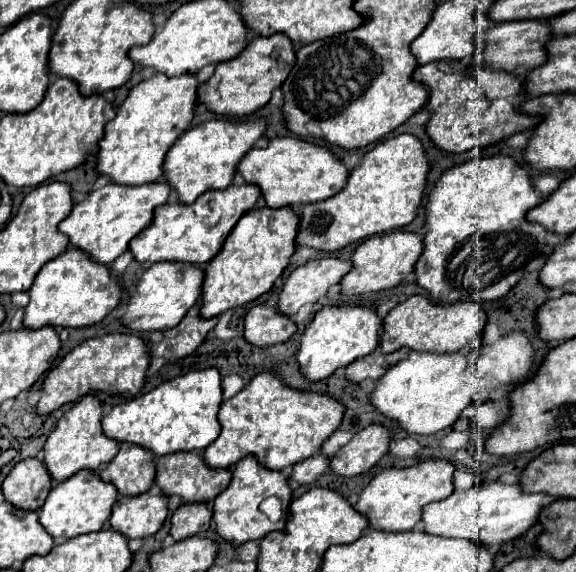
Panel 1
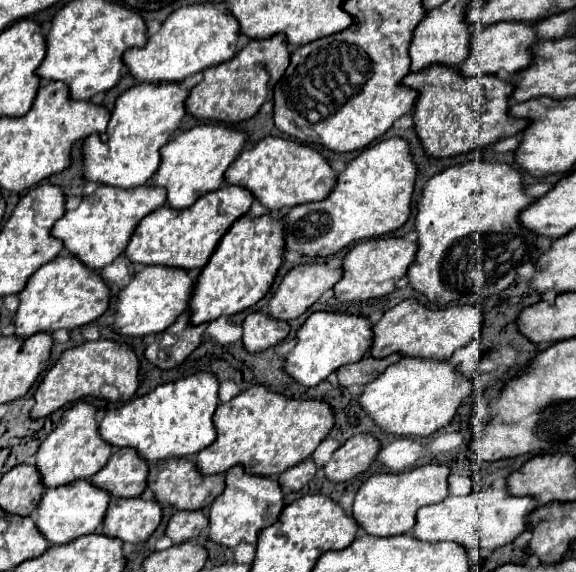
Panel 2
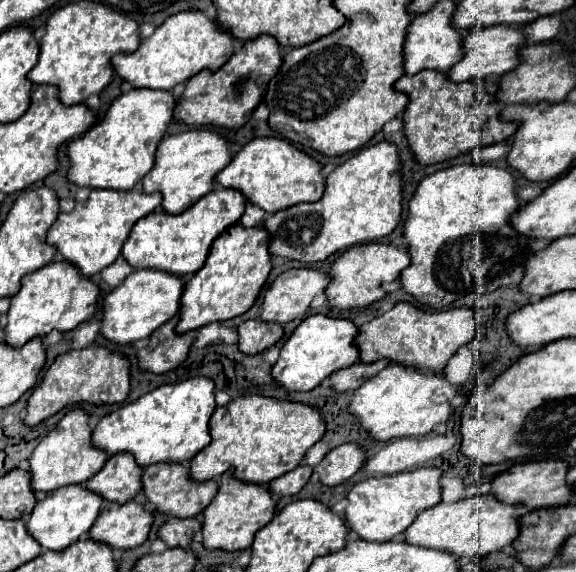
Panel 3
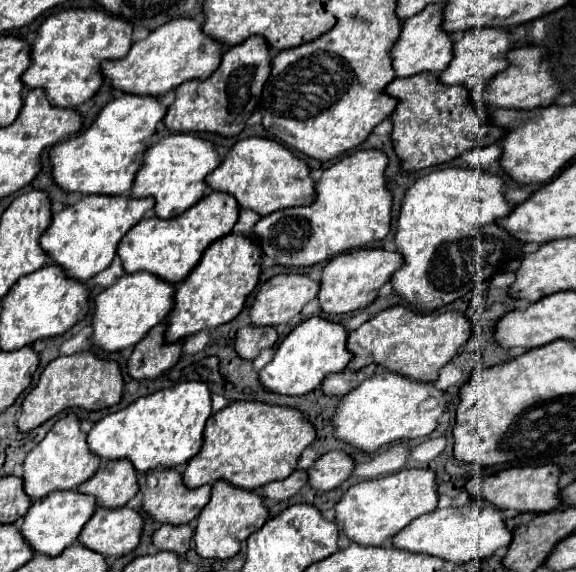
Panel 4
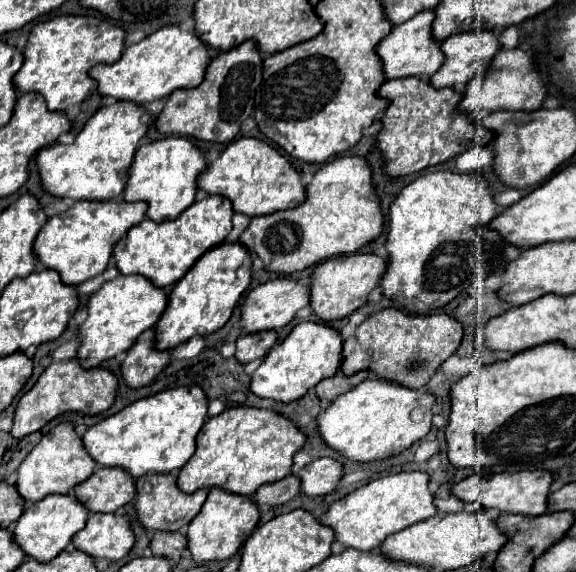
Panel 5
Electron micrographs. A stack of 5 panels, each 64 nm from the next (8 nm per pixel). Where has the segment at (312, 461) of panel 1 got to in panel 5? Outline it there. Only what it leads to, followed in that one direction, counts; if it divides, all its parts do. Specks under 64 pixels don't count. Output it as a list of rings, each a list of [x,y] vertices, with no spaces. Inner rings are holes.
[[[290,474],[290,476],[286,476],[284,480],[266,484],[266,486],[262,486],[260,490],[256,490],[254,500],[256,500],[258,504],[278,506],[278,504],[284,504],[284,502],[292,500],[298,492],[300,492],[300,478],[294,476],[294,474]]]

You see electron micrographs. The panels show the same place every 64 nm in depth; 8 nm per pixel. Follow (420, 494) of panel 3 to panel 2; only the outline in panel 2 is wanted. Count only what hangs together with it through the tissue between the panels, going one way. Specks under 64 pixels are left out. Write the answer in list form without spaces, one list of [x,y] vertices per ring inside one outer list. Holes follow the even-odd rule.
[[[426,464],[406,472],[388,472],[370,476],[356,492],[352,516],[372,536],[408,534],[416,524],[416,512],[420,506],[442,502],[448,496],[450,468],[446,464]]]

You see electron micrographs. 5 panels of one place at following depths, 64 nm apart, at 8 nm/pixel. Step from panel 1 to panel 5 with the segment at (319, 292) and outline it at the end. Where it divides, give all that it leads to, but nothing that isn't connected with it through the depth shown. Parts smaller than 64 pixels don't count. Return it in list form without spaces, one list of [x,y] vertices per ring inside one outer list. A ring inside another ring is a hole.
[[[274,278],[266,284],[260,284],[258,288],[254,288],[244,306],[242,306],[242,322],[244,322],[244,330],[246,332],[260,332],[260,330],[276,330],[286,326],[300,308],[308,306],[308,292],[310,286],[308,284],[300,284],[294,278]]]

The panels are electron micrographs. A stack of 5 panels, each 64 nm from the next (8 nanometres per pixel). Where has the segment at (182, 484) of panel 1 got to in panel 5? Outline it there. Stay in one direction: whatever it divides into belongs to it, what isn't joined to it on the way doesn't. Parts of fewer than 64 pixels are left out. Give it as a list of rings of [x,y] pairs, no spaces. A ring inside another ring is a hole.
[[[148,474],[144,476],[144,480],[138,480],[136,484],[138,490],[138,498],[136,498],[136,512],[138,512],[138,520],[148,528],[148,530],[184,530],[192,518],[200,512],[208,490],[200,488],[194,494],[186,494],[178,488],[176,484],[176,476],[156,476],[156,474]]]

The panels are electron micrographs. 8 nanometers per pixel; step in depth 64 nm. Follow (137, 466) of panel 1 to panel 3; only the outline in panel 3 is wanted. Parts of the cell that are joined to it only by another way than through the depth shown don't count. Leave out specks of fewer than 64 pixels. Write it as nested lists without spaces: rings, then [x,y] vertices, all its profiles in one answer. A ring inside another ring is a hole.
[[[110,456],[104,468],[86,482],[86,488],[96,494],[100,492],[106,500],[124,504],[142,490],[142,472],[144,468],[136,468],[136,460],[132,460],[132,456]]]

